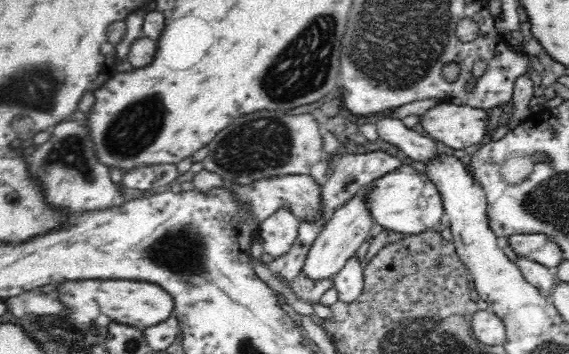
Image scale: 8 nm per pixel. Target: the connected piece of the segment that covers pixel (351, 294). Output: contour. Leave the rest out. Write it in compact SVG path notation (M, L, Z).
M353 255L339 272L330 276L339 292L339 300L351 302L361 294L364 287L363 272L361 260Z

